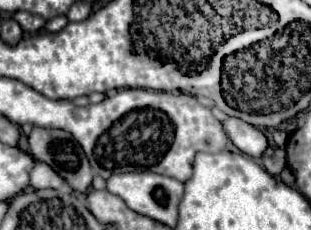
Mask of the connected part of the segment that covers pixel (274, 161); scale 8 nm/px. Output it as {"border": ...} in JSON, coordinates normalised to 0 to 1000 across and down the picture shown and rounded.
{"border":[[[884,648],[878,674],[852,674],[852,683],[846,683],[846,726],[859,735],[871,761],[897,761],[897,752],[923,726],[910,648]]]}

